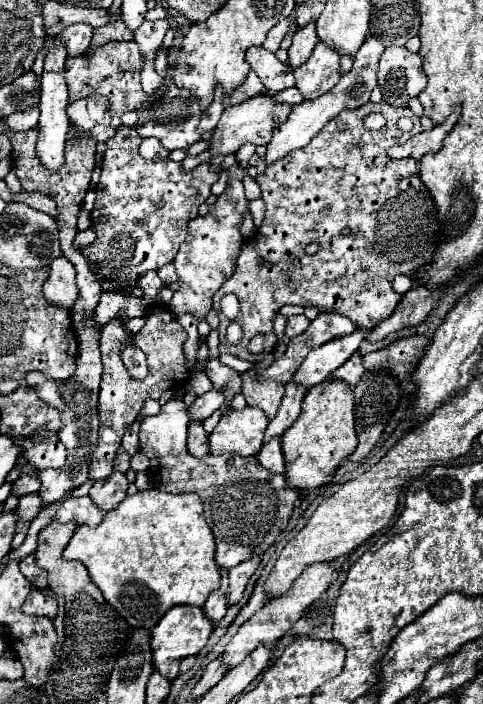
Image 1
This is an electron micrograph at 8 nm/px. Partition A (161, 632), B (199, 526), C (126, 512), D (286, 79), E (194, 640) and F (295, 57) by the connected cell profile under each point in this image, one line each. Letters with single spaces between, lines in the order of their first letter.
A E
B C
D
F

